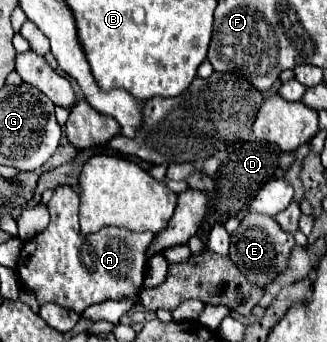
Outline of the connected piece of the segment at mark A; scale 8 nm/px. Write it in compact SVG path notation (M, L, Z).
M59 186L55 188L51 200L49 200L49 212L51 222L45 228L45 232L37 234L33 240L25 242L21 250L21 258L17 264L17 274L27 290L31 290L39 304L53 302L57 306L63 306L67 310L75 310L81 314L87 306L105 302L105 300L135 300L143 290L145 280L145 268L147 268L147 248L151 246L155 234L153 232L131 232L117 226L101 228L95 234L83 234L79 228L79 194L71 186Z

